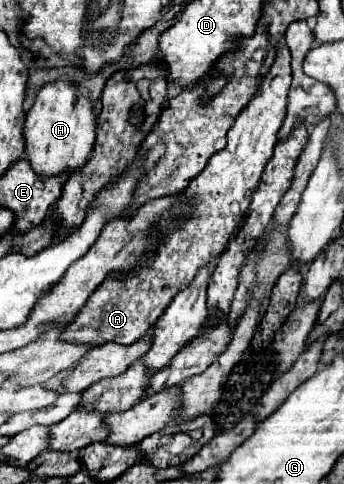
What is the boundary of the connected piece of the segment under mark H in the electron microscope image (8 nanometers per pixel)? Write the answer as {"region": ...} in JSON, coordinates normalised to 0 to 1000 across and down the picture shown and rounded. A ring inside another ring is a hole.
{"region":[[[163,167],[116,184],[99,217],[76,233],[70,291],[76,329],[116,366],[163,366],[174,357],[209,357],[233,349],[273,304],[279,291],[279,233],[262,209],[238,196],[221,200],[221,180],[198,167]]]}

